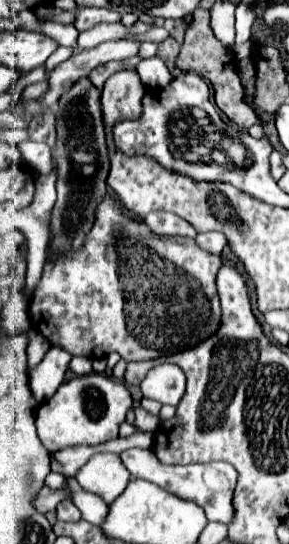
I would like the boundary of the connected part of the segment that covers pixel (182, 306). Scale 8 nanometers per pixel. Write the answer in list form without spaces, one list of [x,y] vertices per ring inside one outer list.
[[[106,195],[106,199],[102,199],[102,203],[96,209],[96,221],[94,221],[90,233],[86,235],[86,241],[84,241],[82,249],[78,253],[64,253],[62,257],[48,255],[48,261],[46,261],[44,271],[42,271],[42,277],[40,277],[36,289],[34,289],[32,297],[30,297],[30,303],[28,303],[30,323],[32,323],[32,329],[42,333],[52,345],[66,347],[68,353],[82,355],[82,357],[88,357],[88,359],[102,359],[112,351],[116,351],[126,361],[148,361],[148,359],[158,359],[162,355],[180,353],[184,349],[190,349],[190,347],[198,345],[206,337],[210,337],[220,325],[220,321],[218,321],[220,319],[220,301],[218,301],[216,283],[214,283],[216,273],[218,273],[220,267],[222,267],[222,259],[218,255],[212,255],[212,253],[200,249],[194,239],[182,237],[182,235],[174,235],[174,237],[156,235],[156,233],[150,231],[150,227],[142,219],[138,221],[138,219],[130,217],[130,213],[126,213],[112,195]]]

